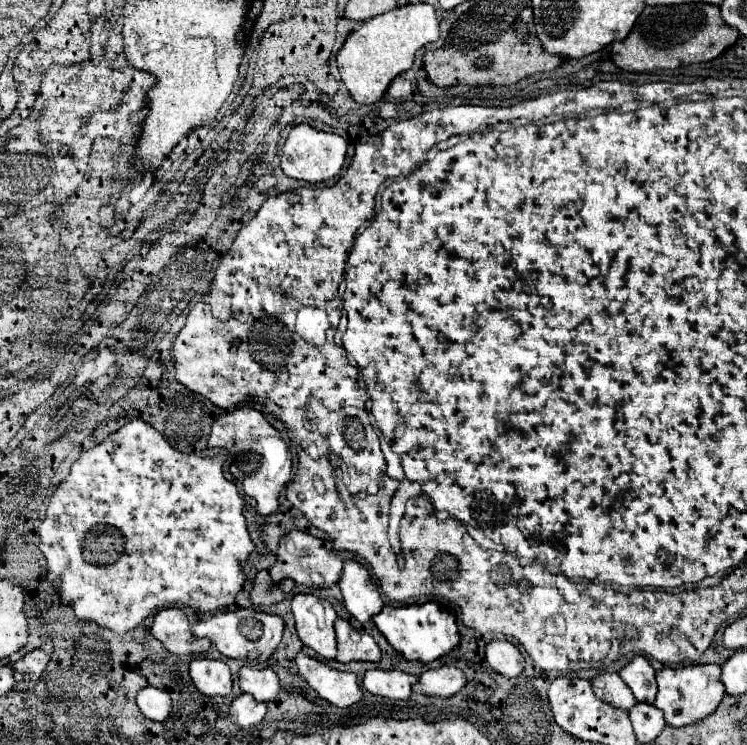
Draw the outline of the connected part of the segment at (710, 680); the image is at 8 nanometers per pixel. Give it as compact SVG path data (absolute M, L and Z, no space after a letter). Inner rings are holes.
M694 664L682 668L664 668L656 672L658 696L654 706L664 712L664 720L668 726L688 726L710 716L722 702L726 690L720 682L720 666L718 664Z

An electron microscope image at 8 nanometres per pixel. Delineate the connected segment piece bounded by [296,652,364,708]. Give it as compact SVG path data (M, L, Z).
M302 652L296 656L296 666L300 670L300 676L318 692L318 696L334 706L348 708L360 702L364 696L354 672L332 670L324 662Z

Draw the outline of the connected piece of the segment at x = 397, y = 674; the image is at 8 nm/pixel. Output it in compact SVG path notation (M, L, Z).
M368 670L364 674L362 686L376 694L390 700L408 700L412 694L412 684L418 676L400 672L400 670Z

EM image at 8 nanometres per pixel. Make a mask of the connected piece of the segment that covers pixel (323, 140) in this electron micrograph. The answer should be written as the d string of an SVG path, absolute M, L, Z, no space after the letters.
M296 124L282 150L282 170L288 178L306 180L312 184L326 182L340 174L346 160L346 150L348 150L348 142L342 136L316 130L310 124Z

